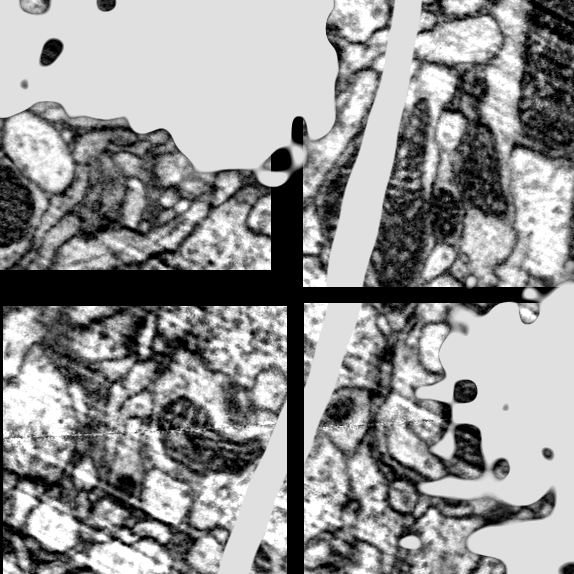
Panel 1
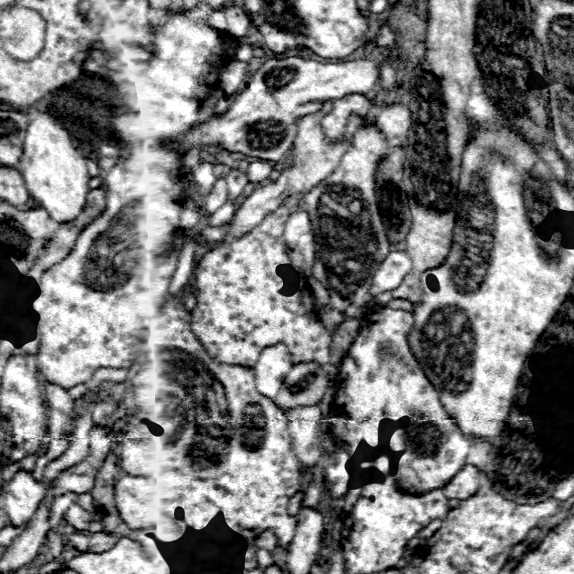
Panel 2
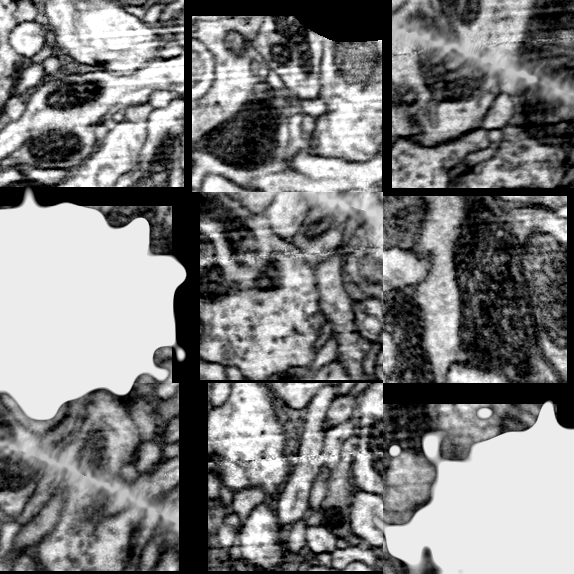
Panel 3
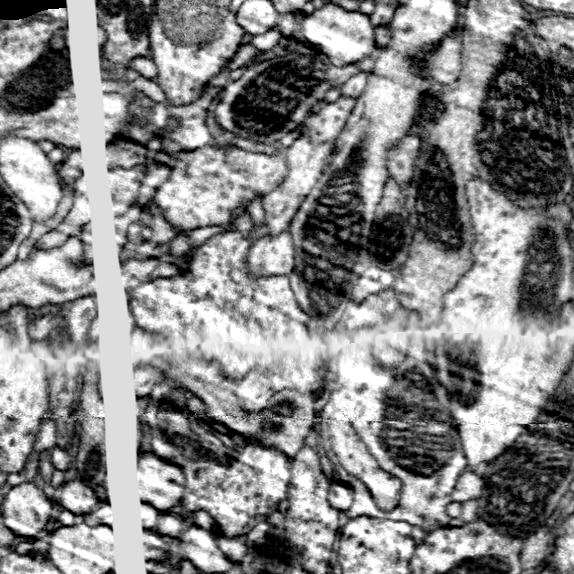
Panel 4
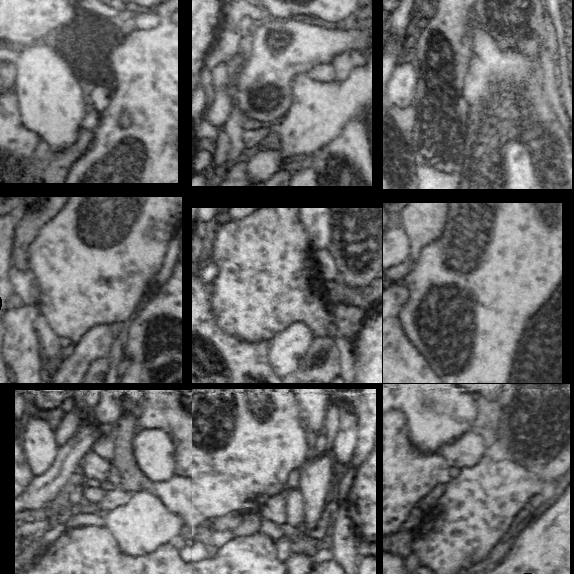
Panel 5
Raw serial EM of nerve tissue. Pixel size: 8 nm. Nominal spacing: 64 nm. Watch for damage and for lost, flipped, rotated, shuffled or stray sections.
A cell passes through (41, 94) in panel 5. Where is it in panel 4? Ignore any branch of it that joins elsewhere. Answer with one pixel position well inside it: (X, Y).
(34, 179)

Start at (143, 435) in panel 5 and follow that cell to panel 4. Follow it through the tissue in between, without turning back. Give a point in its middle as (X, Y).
(156, 482)

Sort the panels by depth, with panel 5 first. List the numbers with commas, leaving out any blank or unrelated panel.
5, 2, 3, 1, 4

